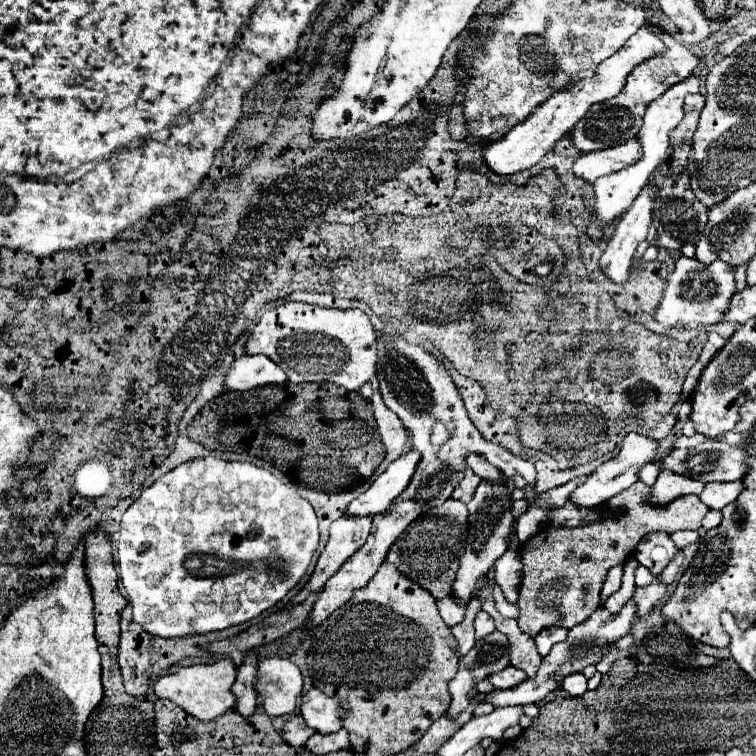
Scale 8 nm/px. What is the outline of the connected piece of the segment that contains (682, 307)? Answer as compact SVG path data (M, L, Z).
M681 256L675 262L673 272L669 274L663 300L657 312L653 314L653 318L665 328L681 328L681 330L715 324L719 322L719 316L723 316L723 312L727 310L727 304L731 302L731 296L735 292L737 292L735 272L729 264L723 264L717 260L715 264L705 266L695 258Z

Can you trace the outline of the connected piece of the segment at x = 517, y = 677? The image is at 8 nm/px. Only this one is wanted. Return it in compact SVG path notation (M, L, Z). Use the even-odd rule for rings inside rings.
M507 666L507 668L503 668L501 672L497 672L497 674L493 674L493 676L487 676L487 680L489 680L495 688L511 688L511 686L515 686L515 684L521 684L523 678L527 680L527 674L519 672L519 670L513 668L513 666Z

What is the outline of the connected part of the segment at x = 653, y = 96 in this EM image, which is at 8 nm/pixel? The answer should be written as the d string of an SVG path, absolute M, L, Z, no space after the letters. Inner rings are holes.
M659 32L659 36L663 38L667 50L663 54L651 56L643 64L637 64L631 70L631 74L627 76L623 90L615 98L591 106L591 110L587 112L587 116L583 116L575 124L575 128L571 130L569 138L571 138L573 146L579 152L593 152L593 150L613 148L613 146L619 146L619 144L631 140L633 136L637 136L637 132L643 126L643 114L645 114L647 104L651 100L657 100L661 94L665 94L673 86L673 82L679 84L685 78L689 78L691 72L697 68L699 60L697 60L697 56L693 56L689 52L689 48L685 48L679 40L675 40L667 32Z

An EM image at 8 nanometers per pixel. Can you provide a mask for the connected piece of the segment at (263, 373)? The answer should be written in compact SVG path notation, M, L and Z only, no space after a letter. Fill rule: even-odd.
M241 356L229 366L225 388L243 392L265 384L283 384L285 380L285 372L267 356Z

